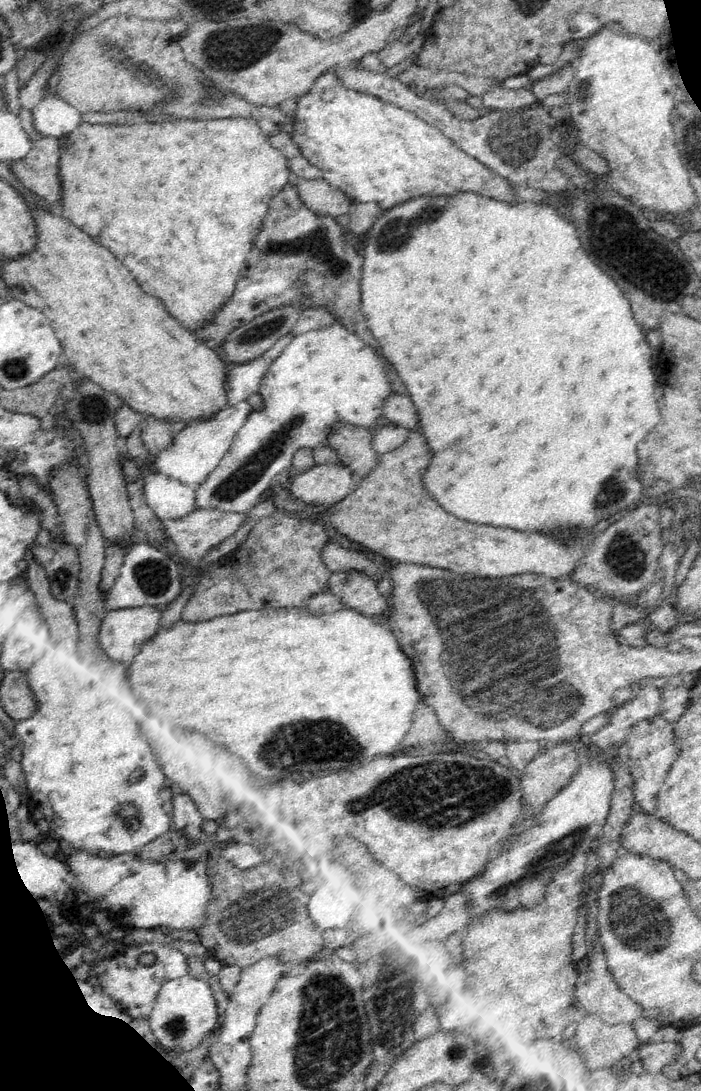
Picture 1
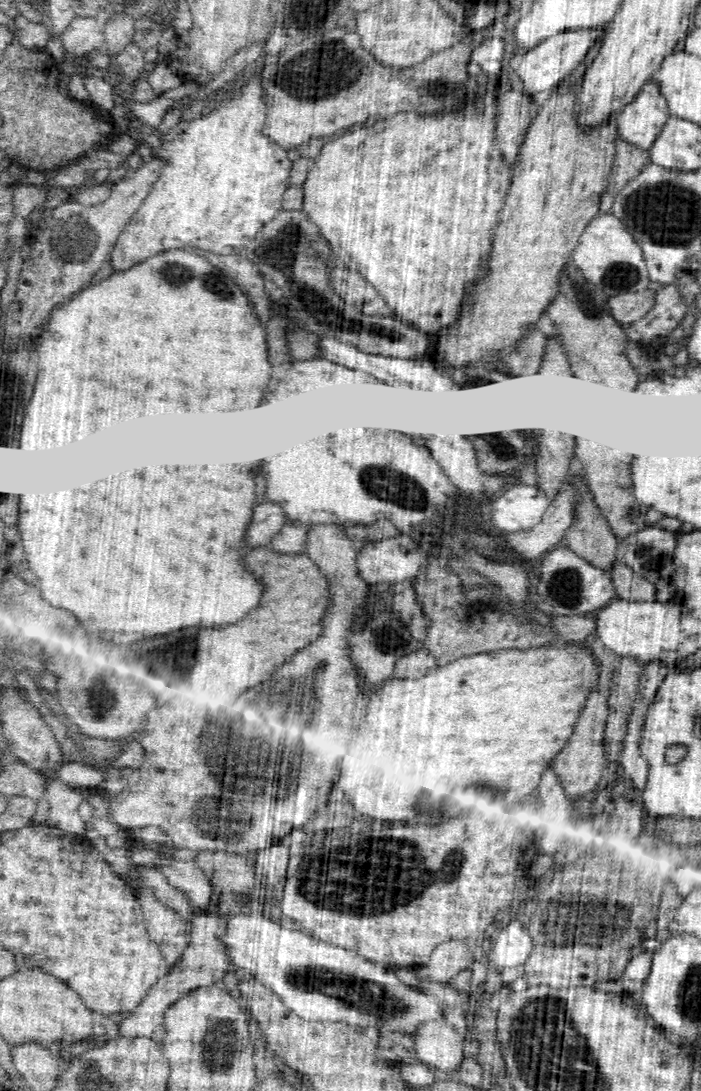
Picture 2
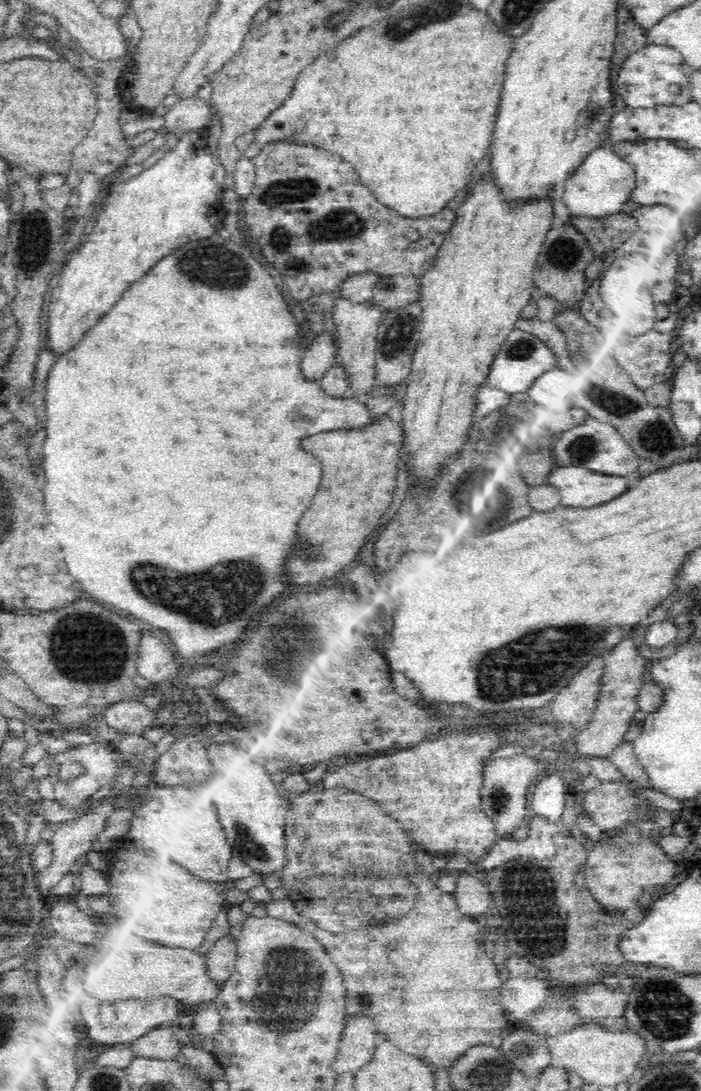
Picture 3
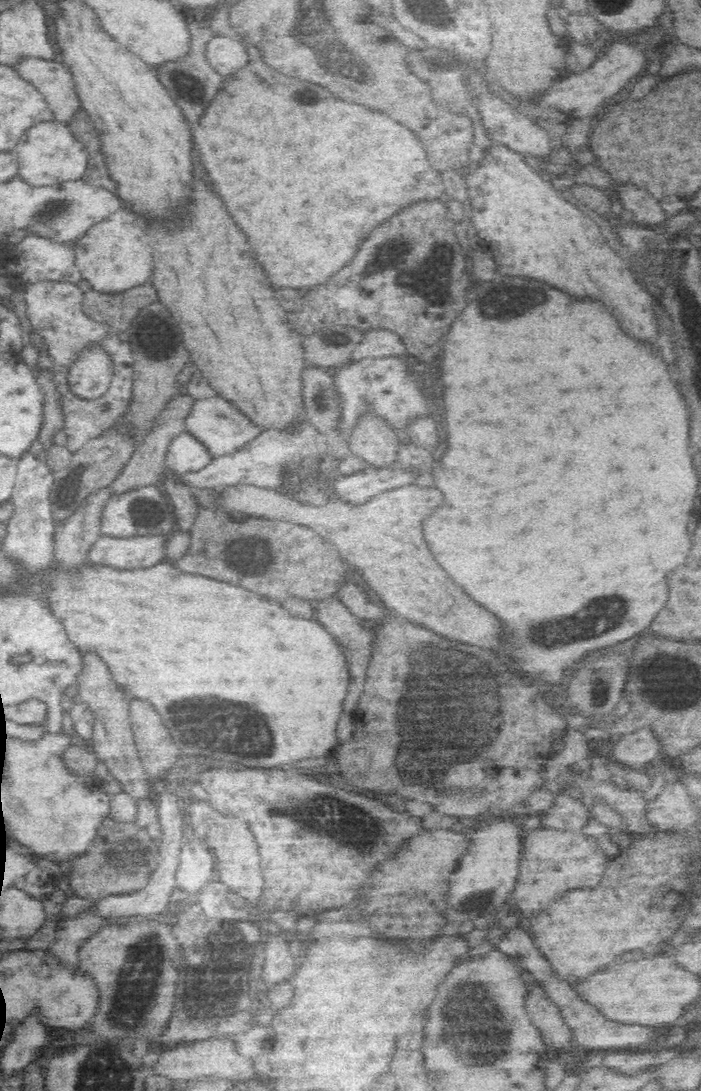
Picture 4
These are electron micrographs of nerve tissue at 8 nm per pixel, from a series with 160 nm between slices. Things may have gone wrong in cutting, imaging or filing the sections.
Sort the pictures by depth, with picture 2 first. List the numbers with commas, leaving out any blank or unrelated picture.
2, 1, 4, 3

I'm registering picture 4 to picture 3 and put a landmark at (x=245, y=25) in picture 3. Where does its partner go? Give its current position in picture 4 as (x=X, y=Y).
(x=454, y=72)

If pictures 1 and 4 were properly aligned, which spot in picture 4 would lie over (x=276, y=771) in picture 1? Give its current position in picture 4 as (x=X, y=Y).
(x=198, y=746)

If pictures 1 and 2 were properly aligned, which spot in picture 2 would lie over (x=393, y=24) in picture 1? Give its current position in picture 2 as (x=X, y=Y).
(x=146, y=95)

